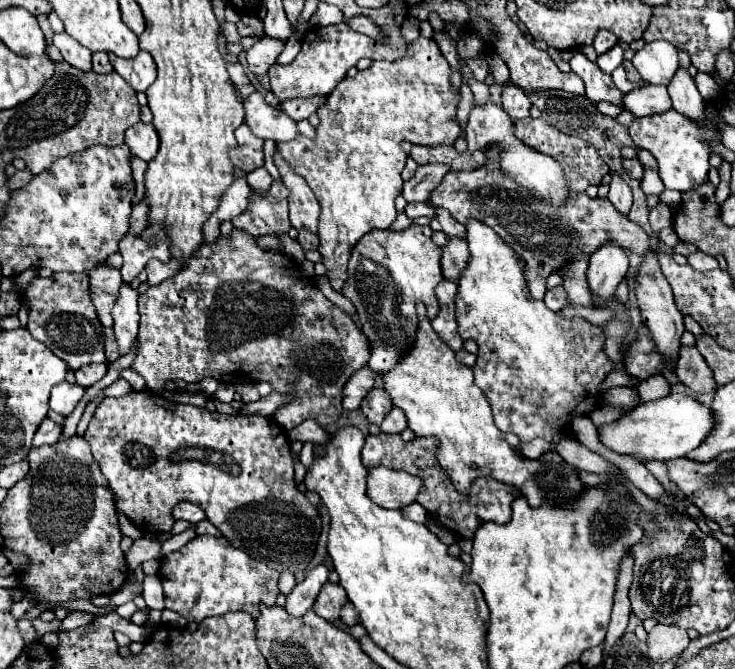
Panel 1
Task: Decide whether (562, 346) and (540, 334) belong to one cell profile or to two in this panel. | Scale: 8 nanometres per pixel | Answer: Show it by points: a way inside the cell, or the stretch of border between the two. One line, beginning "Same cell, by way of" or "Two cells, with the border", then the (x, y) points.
Same cell, by way of (551, 339)

